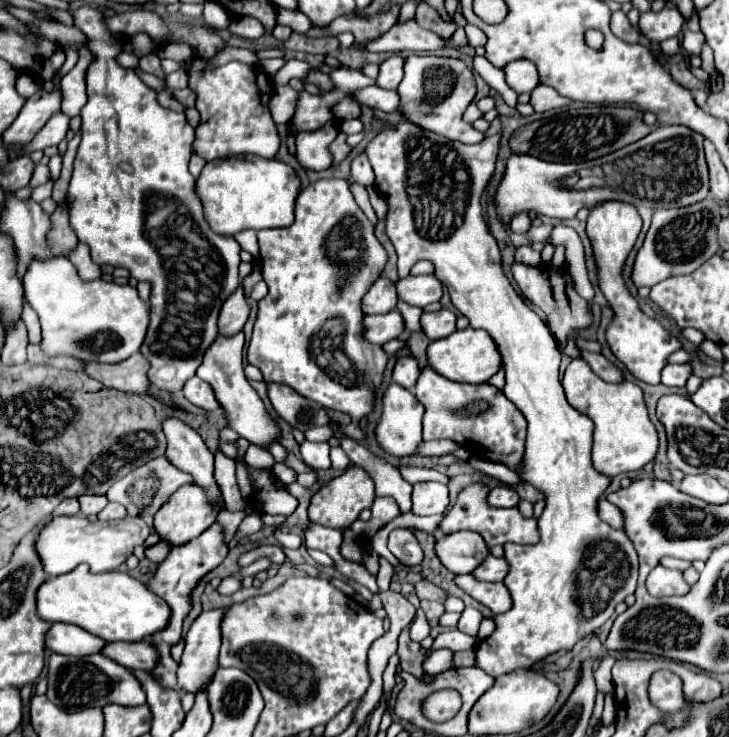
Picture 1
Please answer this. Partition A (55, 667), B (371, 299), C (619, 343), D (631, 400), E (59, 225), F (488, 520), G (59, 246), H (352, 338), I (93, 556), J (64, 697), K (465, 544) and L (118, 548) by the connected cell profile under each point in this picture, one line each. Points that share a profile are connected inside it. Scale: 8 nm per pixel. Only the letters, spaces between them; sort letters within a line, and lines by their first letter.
A J
B
C
D
E G
F
H
I L
K

